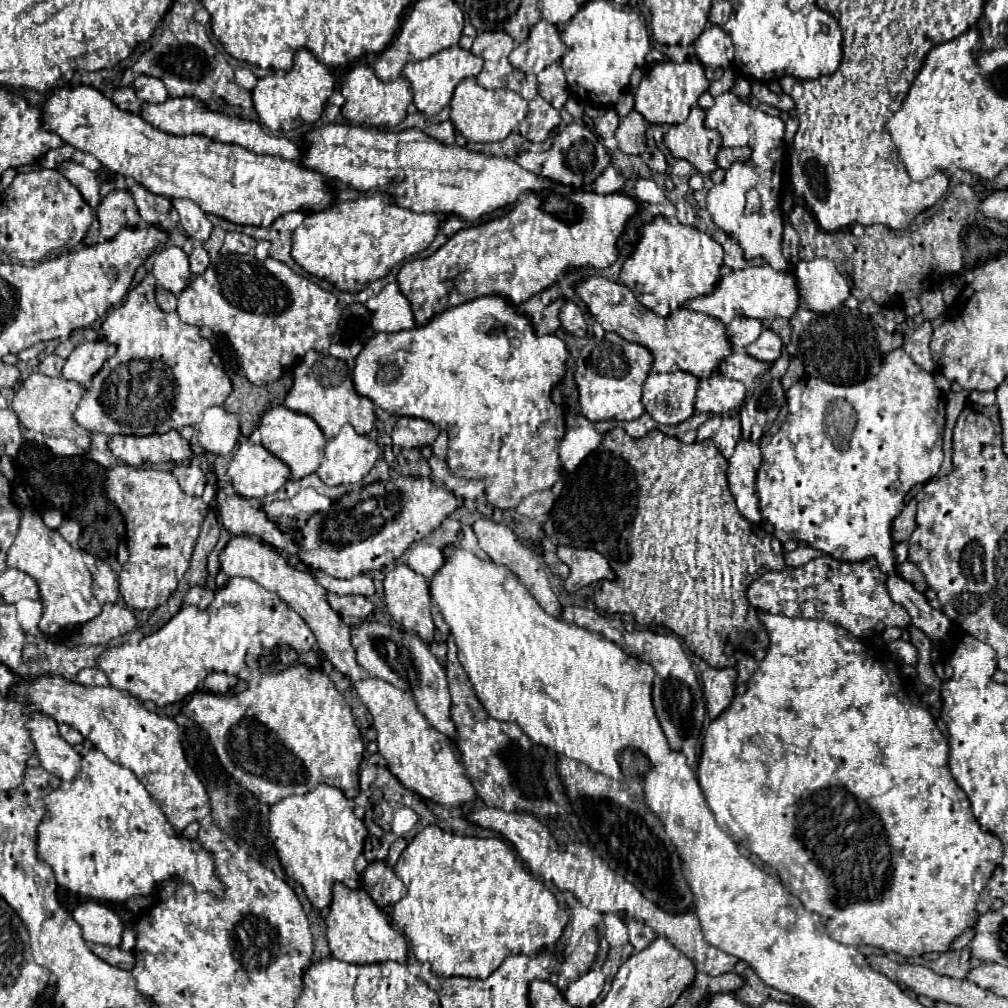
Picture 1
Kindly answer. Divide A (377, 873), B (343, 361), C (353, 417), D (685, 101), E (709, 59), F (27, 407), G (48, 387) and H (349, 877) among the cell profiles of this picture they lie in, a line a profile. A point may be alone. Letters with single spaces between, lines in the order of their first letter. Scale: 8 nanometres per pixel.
A
B C
D
E
F G
H

